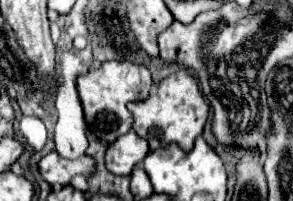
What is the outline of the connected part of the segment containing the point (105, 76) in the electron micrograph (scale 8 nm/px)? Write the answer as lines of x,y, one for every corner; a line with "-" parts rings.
104,62
100,68
78,76
76,84
88,128
100,140
110,144
132,128
132,114
128,112
126,104
134,100
146,100
152,86
152,78
146,66
138,66
132,62

